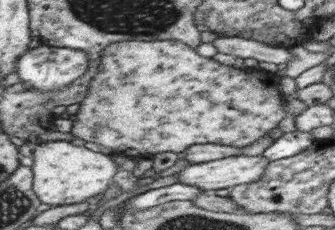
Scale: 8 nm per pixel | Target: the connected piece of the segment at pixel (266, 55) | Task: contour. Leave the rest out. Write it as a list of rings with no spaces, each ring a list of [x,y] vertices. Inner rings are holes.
[[[219,35],[211,44],[218,53],[228,53],[240,59],[255,59],[257,62],[264,63],[288,63],[290,61],[290,52],[288,49],[276,46],[270,46],[252,39],[244,39],[236,36]]]

